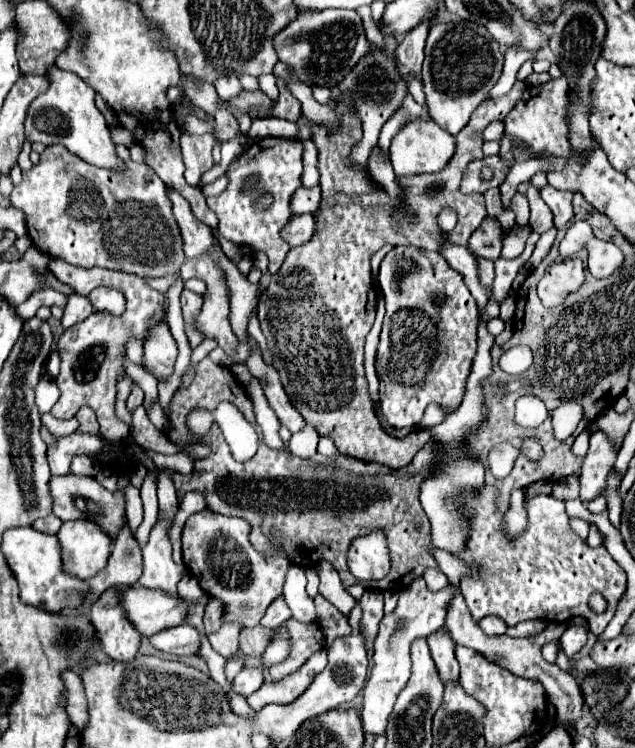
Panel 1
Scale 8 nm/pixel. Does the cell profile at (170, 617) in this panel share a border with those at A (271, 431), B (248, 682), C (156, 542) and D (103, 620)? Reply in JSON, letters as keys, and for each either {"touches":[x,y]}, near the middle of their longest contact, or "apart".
{"A":"apart","B":"apart","C":{"touches":[157,588]},"D":{"touches":[126,614]}}

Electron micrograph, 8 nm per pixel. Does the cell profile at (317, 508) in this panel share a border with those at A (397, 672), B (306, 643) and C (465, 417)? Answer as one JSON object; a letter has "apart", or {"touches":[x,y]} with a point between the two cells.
{"A":{"touches":[410,583]},"B":"apart","C":{"touches":[439,465]}}

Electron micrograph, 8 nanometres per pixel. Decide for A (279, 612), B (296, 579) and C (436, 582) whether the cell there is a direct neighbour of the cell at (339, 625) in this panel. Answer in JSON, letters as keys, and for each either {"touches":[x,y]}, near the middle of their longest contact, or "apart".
{"A":"apart","B":{"touches":[315,607]},"C":"apart"}

